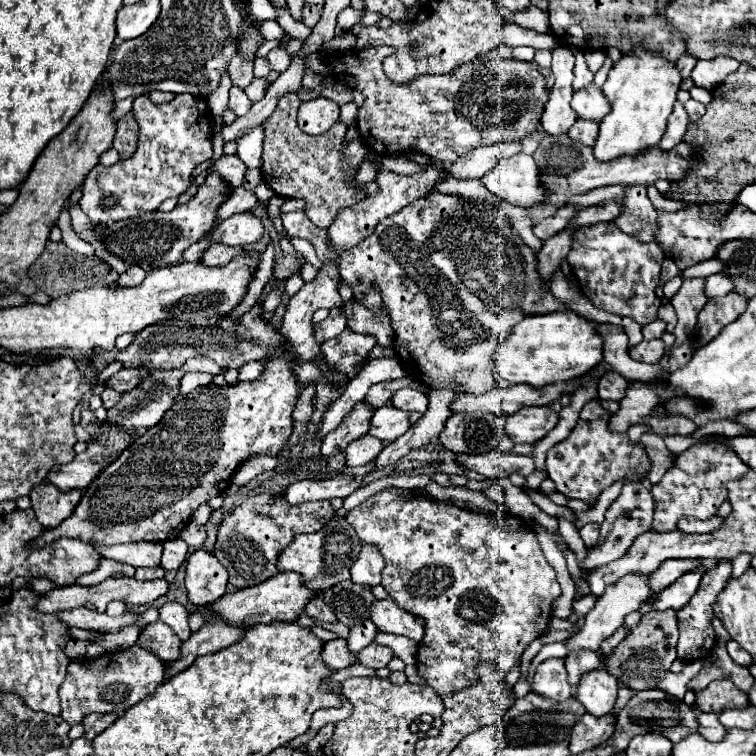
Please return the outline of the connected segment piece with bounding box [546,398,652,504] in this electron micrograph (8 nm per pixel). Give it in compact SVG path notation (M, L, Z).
M598 398L590 400L588 404L584 404L578 424L570 432L570 436L548 450L548 478L566 498L578 498L596 504L598 496L616 480L630 480L630 476L644 480L648 476L652 462L644 450L644 444L632 442L628 436L616 436L616 432L608 432L610 416L612 414L600 406Z

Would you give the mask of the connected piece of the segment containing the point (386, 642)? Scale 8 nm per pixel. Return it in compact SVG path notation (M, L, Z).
M378 632L374 642L389 647L394 656L399 657L406 665L404 672L410 683L425 685L425 680L415 671L419 643L402 635Z

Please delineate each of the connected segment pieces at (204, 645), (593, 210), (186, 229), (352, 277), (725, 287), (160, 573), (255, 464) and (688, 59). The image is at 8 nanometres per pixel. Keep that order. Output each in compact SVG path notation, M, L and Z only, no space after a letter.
M220 620L204 624L198 632L194 632L186 642L182 642L180 660L166 662L168 664L168 678L176 676L178 672L186 670L198 656L214 654L216 650L230 646L232 642L240 640L240 636L246 632L246 628L220 624Z
M594 204L580 210L572 222L578 226L592 226L598 222L612 222L620 214L620 204Z
M214 170L208 174L206 184L198 188L198 194L188 204L178 204L172 212L146 212L140 216L140 224L136 220L114 222L112 226L102 224L102 242L114 256L124 260L126 264L144 266L144 270L178 264L186 248L204 238L216 224L216 210L228 198L230 186L228 182Z
M430 192L428 196L404 206L400 212L384 218L372 236L364 238L356 248L344 252L332 252L326 229L316 228L308 216L298 210L282 214L282 224L288 236L304 238L312 242L318 258L336 260L340 278L354 290L354 300L360 302L368 286L376 286L382 292L384 304L390 308L392 326L396 330L394 348L400 358L406 376L422 382L428 388L456 388L458 392L484 394L490 392L496 382L492 376L492 352L500 336L508 334L514 324L544 312L564 312L568 306L560 304L546 288L540 292L540 276L536 276L536 250L532 250L520 234L516 234L500 208L488 208L486 212L466 204L462 198L442 192Z
M714 274L714 276L708 276L706 278L706 294L712 298L712 296L724 296L728 292L734 290L734 282L730 276L724 276L724 274Z
M160 566L154 568L136 568L136 580L156 580L156 578L164 578L164 570Z
M256 456L242 463L236 470L236 474L232 476L232 482L236 486L246 485L250 479L268 470L284 470L284 468L292 468L290 462L284 462L280 466L280 458L268 458L268 456Z
M684 54L684 56L682 56L682 58L678 60L678 62L676 62L676 66L680 68L680 72L682 72L682 76L684 76L684 78L688 78L696 62L698 62L698 58L694 58L692 54Z

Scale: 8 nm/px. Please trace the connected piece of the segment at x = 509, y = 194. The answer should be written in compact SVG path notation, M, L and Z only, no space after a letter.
M516 154L512 158L500 160L482 182L490 192L494 192L502 202L514 206L534 206L546 202L550 190L544 188L540 180L540 170L532 156Z

